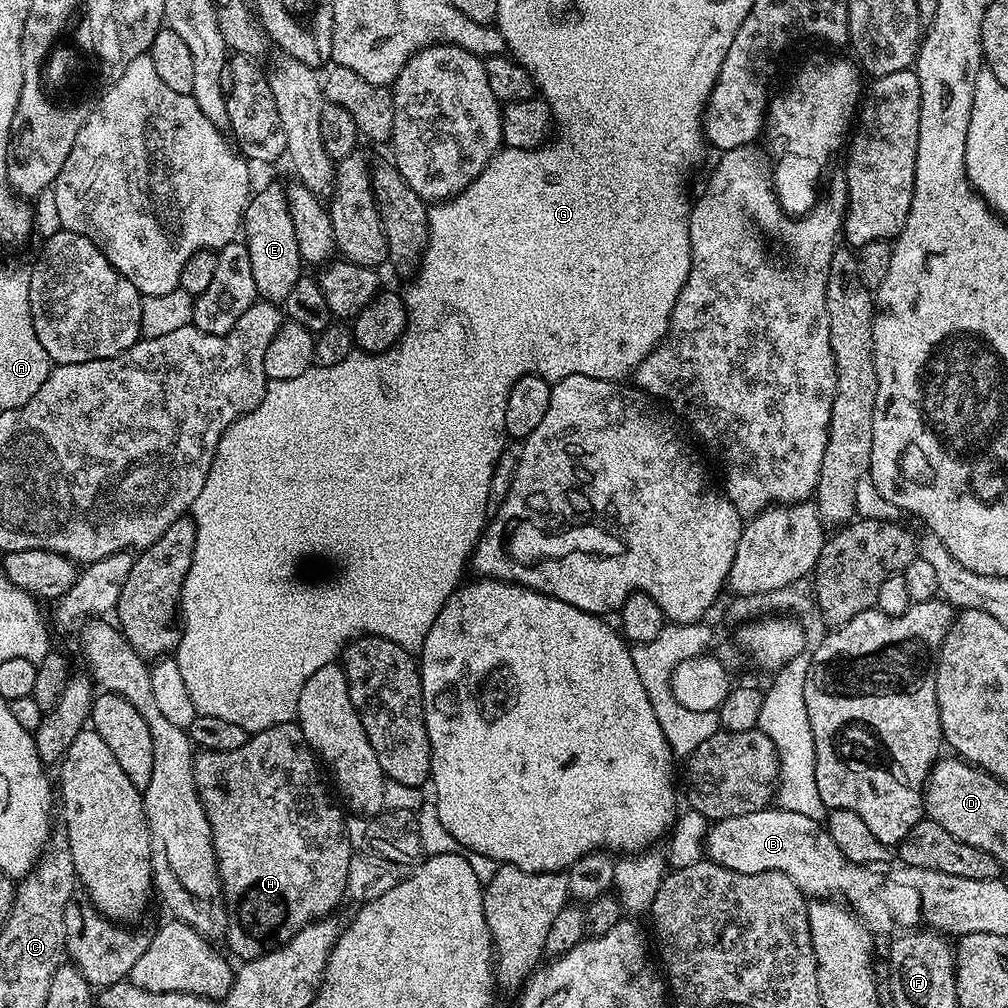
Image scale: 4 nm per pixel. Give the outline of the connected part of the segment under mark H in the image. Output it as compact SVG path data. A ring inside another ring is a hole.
M295 722L275 724L272 728L249 735L248 741L242 746L238 746L238 750L229 752L197 751L192 765L194 766L196 789L200 795L202 806L206 810L206 818L210 822L212 831L212 845L216 851L216 867L220 873L222 908L226 913L226 920L228 916L228 946L233 952L231 955L233 957L235 957L234 955L240 956L241 961L253 960L262 954L274 951L281 944L290 942L290 938L294 938L294 934L301 932L313 920L331 917L332 911L339 906L340 899L345 899L348 890L346 873L350 870L350 858L354 851L354 845L352 845L351 838L348 837L348 824L344 821L345 809L339 803L336 805L332 801L333 793L330 788L330 793L328 793L328 788L324 785L323 778L320 777L321 765L318 763L318 757L306 742L300 725Z

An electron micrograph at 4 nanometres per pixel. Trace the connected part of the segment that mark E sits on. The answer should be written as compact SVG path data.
M282 187L264 188L251 193L242 217L242 240L248 246L250 266L254 266L254 286L261 300L283 305L286 294L294 290L294 282L302 275L302 261L294 218L290 218L288 194Z

